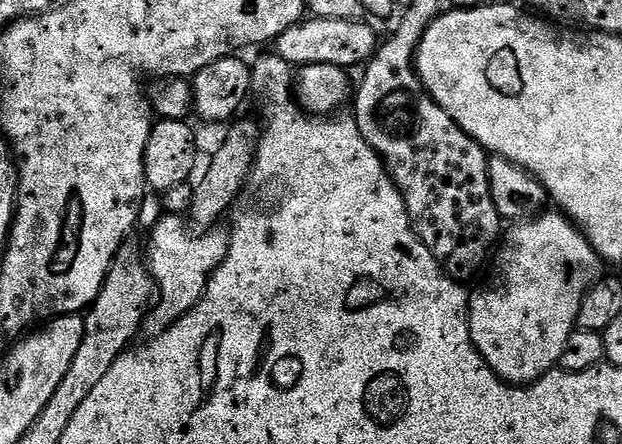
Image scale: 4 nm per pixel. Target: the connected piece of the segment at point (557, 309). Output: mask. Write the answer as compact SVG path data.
M558 211L547 212L512 224L508 228L511 230L502 234L497 249L499 261L503 264L499 277L493 278L491 285L484 289L472 292L469 297L467 322L473 343L488 367L508 385L529 385L558 366L561 350L571 332L577 328L581 299L600 276L601 258L587 242L582 229Z

